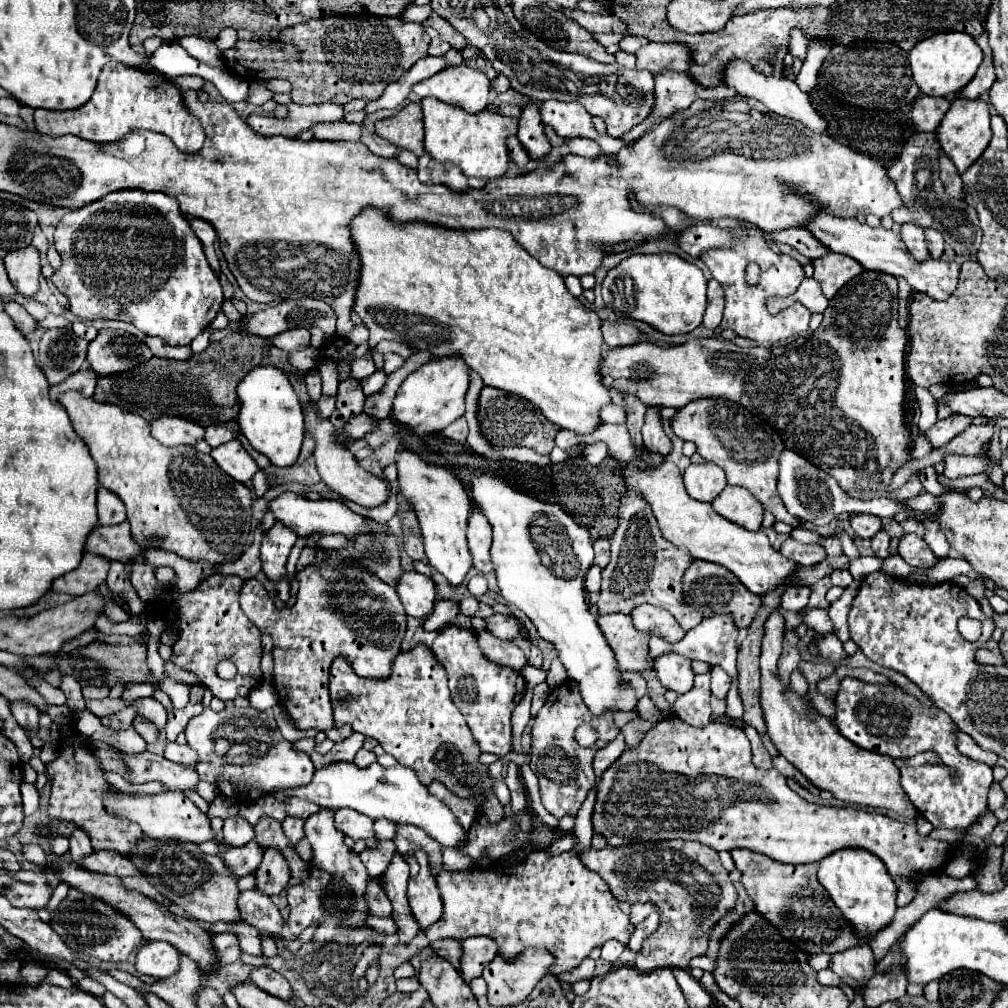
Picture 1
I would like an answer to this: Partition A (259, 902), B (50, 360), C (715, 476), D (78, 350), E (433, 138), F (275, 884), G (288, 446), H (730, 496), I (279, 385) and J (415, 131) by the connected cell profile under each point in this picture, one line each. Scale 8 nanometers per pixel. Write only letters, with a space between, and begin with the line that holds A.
A
B D
C
E
F
G I
H
J

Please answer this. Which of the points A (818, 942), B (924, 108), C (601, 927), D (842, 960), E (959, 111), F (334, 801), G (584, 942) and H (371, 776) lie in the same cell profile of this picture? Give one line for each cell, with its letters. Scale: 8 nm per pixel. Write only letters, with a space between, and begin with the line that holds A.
A
B
C G
D
E
F H

